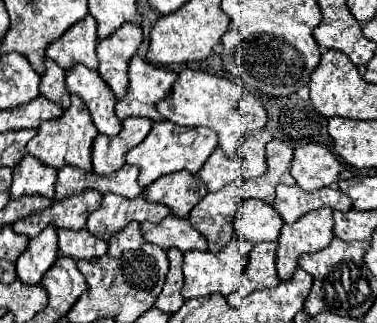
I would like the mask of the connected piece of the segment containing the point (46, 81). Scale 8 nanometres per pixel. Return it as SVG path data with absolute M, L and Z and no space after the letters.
M45 58L45 74L41 76L39 84L41 96L57 102L63 110L69 106L69 92L65 86L65 70L59 68L55 62Z

